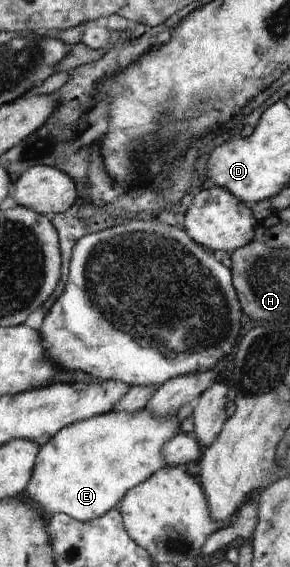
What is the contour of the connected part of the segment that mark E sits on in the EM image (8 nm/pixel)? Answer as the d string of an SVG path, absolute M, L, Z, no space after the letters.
M144 409L136 414L111 411L74 422L40 447L25 494L51 516L62 513L78 522L90 522L117 508L128 490L167 467L162 448L180 432L177 416L154 416Z

